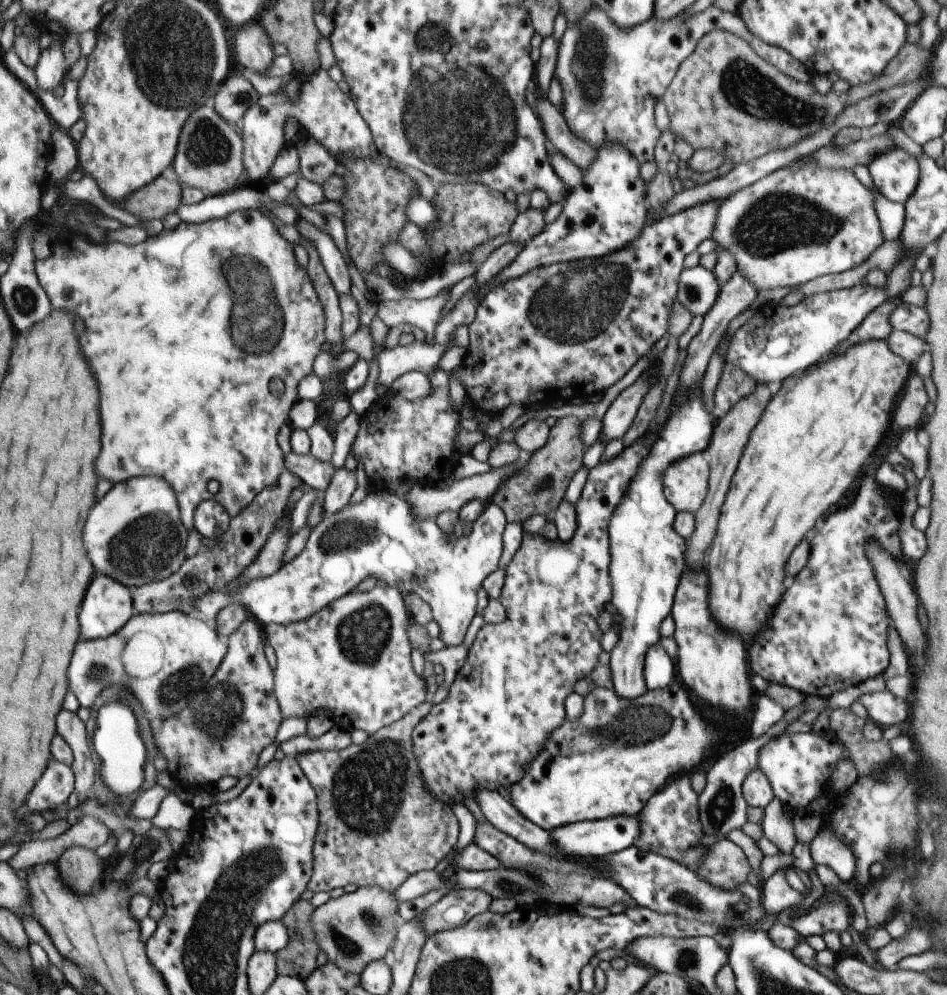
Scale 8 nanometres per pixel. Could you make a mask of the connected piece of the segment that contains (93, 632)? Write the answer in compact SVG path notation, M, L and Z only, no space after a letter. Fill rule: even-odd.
M95 576L85 592L79 612L81 638L109 636L135 614L127 587L109 576Z

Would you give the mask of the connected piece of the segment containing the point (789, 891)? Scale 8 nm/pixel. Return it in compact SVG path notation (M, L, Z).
M786 868L777 869L763 881L760 904L765 909L766 915L755 923L755 926L761 928L762 931L770 929L782 910L801 905L806 896L787 884L784 877Z

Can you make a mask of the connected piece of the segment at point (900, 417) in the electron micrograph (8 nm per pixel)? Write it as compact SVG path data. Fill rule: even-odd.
M911 374L907 380L907 386L893 410L893 420L899 428L915 428L921 420L921 412L927 404L927 394L923 388L923 382L919 376Z

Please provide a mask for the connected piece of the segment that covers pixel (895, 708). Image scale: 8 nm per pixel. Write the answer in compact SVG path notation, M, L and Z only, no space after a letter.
M887 690L864 694L857 700L864 706L867 718L880 728L901 724L907 718L907 702L903 698L895 698Z

